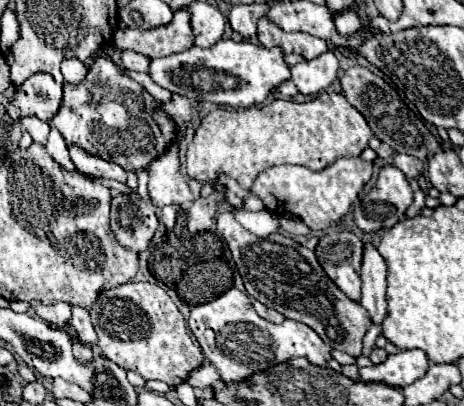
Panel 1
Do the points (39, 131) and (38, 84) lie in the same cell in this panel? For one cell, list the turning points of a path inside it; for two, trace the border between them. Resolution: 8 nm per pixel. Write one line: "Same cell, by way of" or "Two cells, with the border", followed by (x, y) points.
Two cells, with the border (20, 121), (21, 119), (23, 119), (24, 116), (36, 116), (37, 119), (49, 123)

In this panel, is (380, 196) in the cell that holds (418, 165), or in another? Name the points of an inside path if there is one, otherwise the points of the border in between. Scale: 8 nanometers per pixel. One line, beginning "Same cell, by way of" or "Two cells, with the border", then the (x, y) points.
Two cells, with the border (389, 163), (391, 165), (396, 166), (396, 168), (399, 168), (406, 175), (406, 178), (409, 181)

